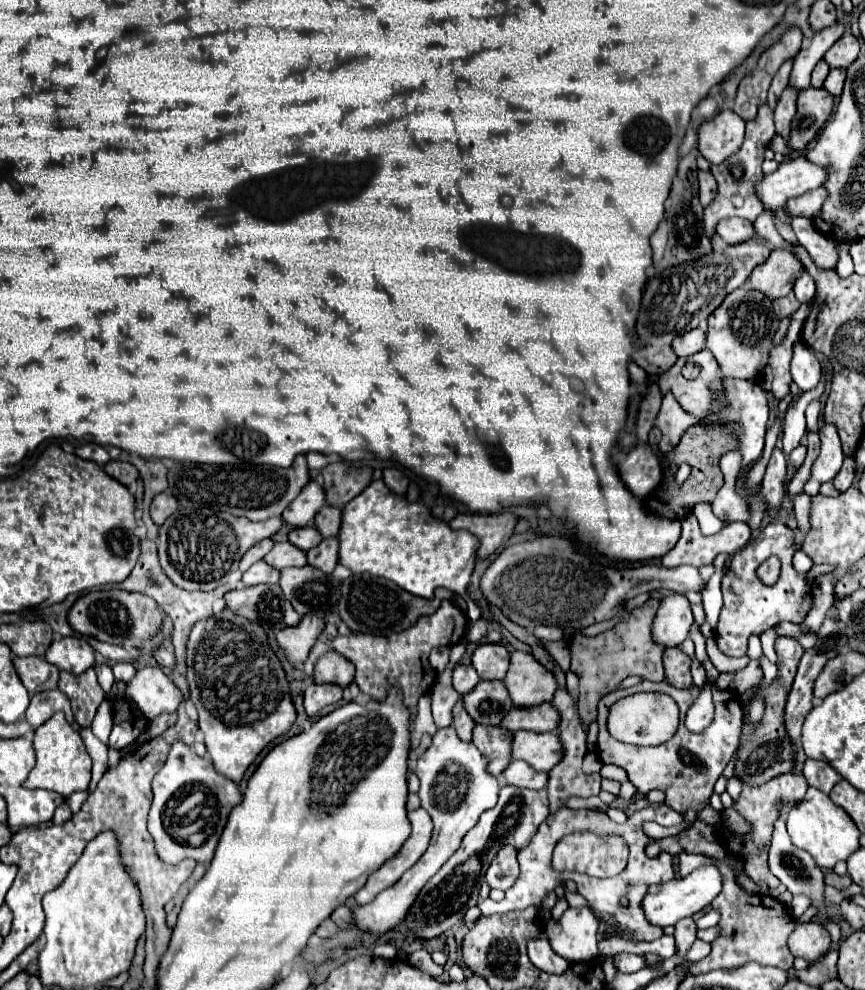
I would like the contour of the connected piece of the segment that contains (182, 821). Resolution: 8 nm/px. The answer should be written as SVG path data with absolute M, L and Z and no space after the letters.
M176 740L164 766L152 780L152 792L154 800L148 816L148 832L154 840L156 856L160 856L164 864L178 864L184 858L210 864L228 814L242 800L238 786L220 776L206 756L196 756L190 746Z

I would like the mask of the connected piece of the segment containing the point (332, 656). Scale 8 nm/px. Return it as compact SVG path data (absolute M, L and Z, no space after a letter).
M328 650L314 666L314 682L316 684L338 684L348 686L354 680L354 664L340 656L336 650Z

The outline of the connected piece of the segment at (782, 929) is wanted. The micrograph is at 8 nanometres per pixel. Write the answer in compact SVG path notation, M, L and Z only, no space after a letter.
M726 856L720 862L720 870L724 876L724 890L720 892L720 896L714 898L712 908L720 910L722 914L718 924L722 928L722 936L712 942L712 952L706 958L690 964L690 974L702 974L714 968L738 968L750 960L760 962L764 966L776 966L782 970L792 968L794 958L790 956L786 940L796 928L796 922L792 920L790 910L772 896L746 894L736 884L736 874L740 868L744 868L744 862L736 860L736 856Z

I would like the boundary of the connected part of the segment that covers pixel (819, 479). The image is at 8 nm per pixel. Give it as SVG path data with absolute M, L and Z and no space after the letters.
M824 424L820 428L820 454L812 464L810 478L804 484L804 492L810 496L819 494L820 486L824 482L834 480L834 476L840 472L842 460L844 460L844 454L842 454L838 432L834 426Z

